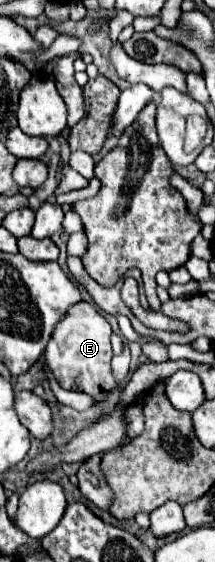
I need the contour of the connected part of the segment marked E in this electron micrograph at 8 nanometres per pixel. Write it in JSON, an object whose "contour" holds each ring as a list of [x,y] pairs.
{"contour":[[[77,302],[73,304],[65,318],[57,322],[51,340],[45,348],[45,362],[49,356],[49,370],[61,388],[83,390],[91,394],[97,402],[115,388],[115,378],[111,374],[111,342],[113,331],[108,321],[91,306]]]}

